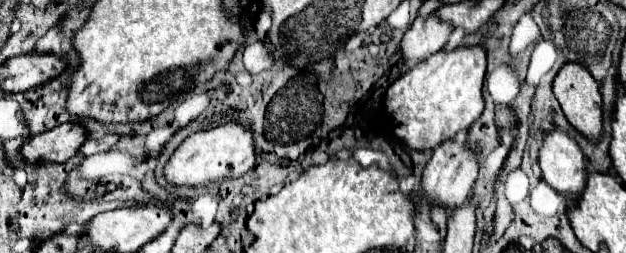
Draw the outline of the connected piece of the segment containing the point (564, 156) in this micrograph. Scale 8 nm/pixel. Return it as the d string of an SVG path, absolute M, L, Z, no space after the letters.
M554 128L544 134L538 162L544 180L560 194L580 194L584 190L588 176L586 158L564 130Z

